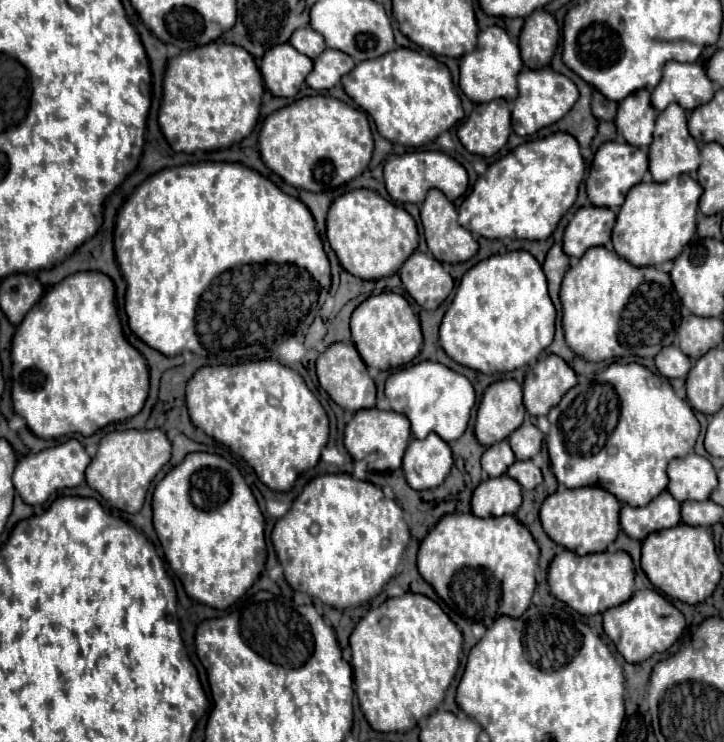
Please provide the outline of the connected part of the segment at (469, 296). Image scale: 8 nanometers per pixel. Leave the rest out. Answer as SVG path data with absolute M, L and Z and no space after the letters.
M525 250L507 252L503 256L491 256L475 264L463 278L455 292L451 306L447 308L439 326L439 344L445 354L457 364L483 372L499 374L513 372L533 362L551 342L555 334L555 306L547 292L547 278L541 264Z

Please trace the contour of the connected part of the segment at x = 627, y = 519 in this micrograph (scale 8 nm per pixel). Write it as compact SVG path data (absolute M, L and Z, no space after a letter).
M661 492L651 504L643 508L633 508L633 506L623 506L621 508L621 530L635 540L645 540L651 532L673 528L681 522L679 516L681 504L669 494Z

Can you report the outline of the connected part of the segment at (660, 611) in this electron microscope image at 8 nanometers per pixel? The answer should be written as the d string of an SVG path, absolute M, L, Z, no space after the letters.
M639 590L631 596L631 600L609 608L603 614L603 630L615 642L617 650L629 664L639 664L647 660L655 652L669 650L685 630L683 614L659 592L655 590Z

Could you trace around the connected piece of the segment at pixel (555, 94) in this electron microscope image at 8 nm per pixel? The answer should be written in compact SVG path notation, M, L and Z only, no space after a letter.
M541 68L541 70L521 70L519 74L519 96L511 108L511 126L517 136L531 136L537 130L559 122L577 102L577 86L563 74Z

